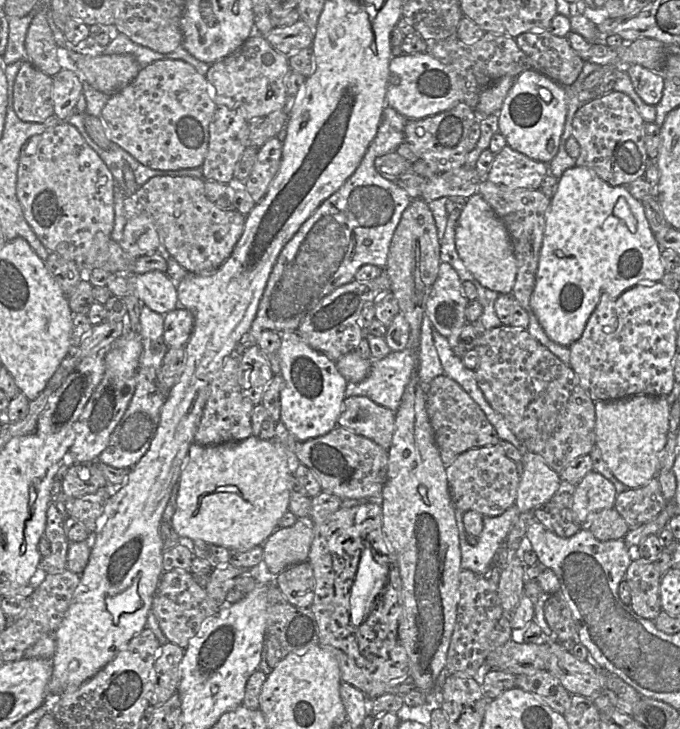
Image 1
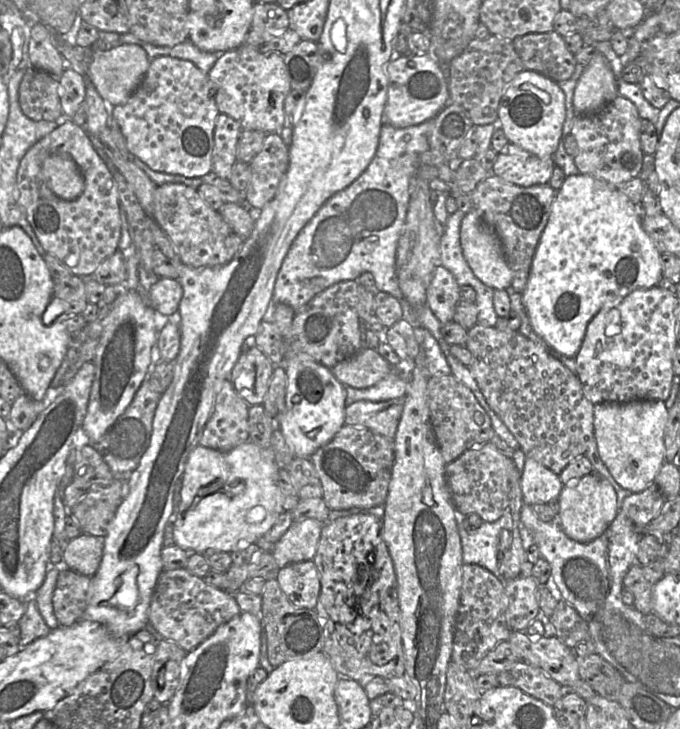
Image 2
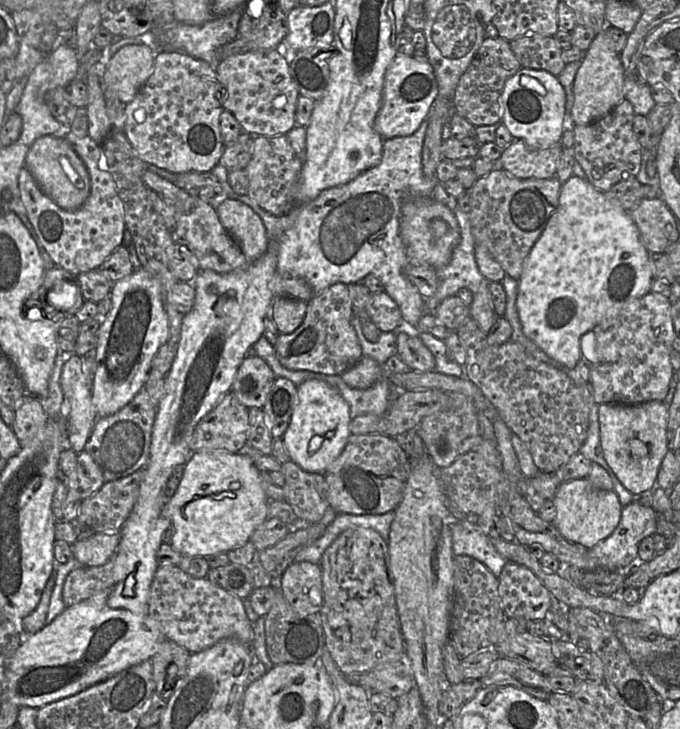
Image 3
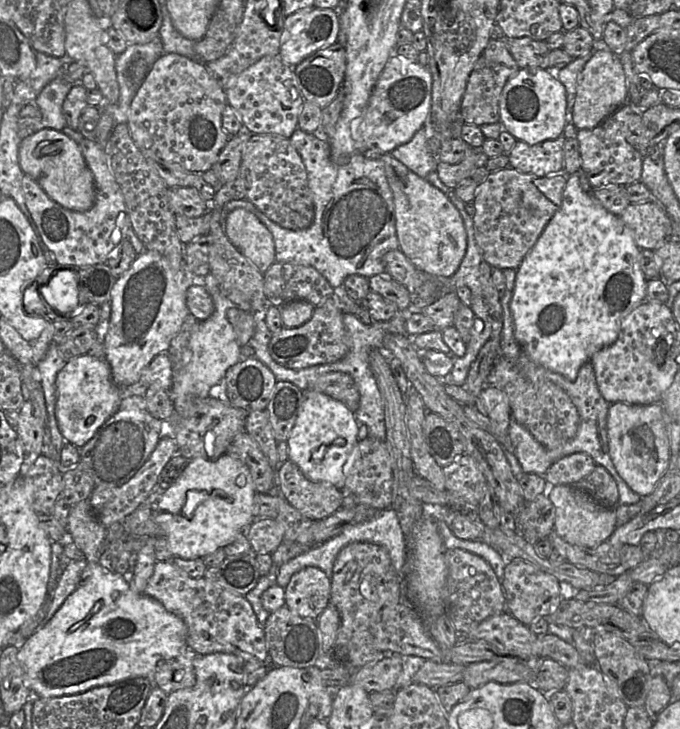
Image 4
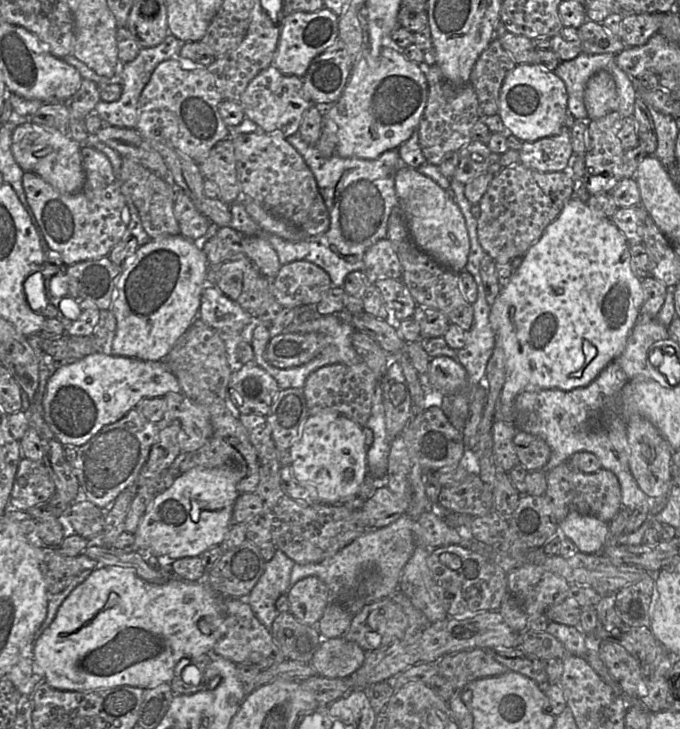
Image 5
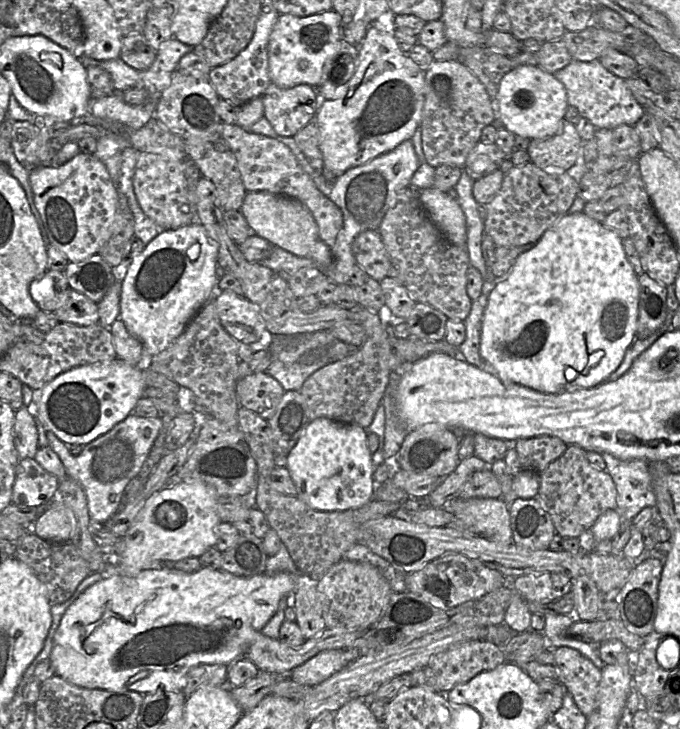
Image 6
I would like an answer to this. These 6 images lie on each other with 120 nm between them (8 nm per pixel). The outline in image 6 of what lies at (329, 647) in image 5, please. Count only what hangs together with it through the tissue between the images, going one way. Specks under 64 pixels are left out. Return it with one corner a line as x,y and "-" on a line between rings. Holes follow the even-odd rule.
357,649
323,651
291,670
289,678
309,687
316,686
359,657

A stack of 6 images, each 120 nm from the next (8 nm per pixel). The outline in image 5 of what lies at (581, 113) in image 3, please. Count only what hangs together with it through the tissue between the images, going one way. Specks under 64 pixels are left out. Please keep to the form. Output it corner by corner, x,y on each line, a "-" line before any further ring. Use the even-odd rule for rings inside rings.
599,70
589,78
584,90
584,104
588,121
617,110
617,86
608,71

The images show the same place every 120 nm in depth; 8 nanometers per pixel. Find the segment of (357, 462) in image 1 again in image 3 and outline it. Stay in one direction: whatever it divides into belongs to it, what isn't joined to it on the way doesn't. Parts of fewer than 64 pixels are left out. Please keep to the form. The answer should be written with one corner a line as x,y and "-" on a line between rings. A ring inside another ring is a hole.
351,434
343,452
324,473
330,508
355,515
394,511
403,498
410,471
411,462
397,438

